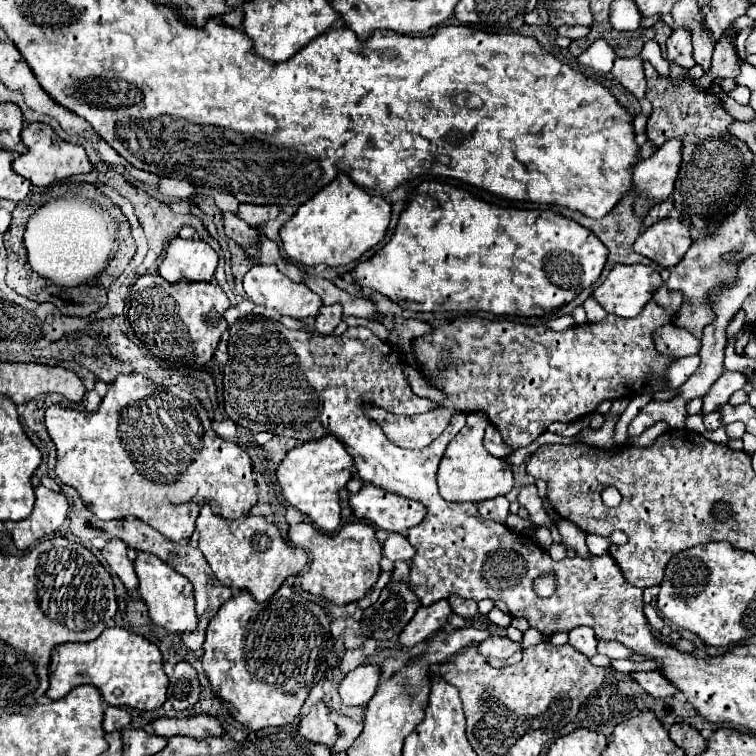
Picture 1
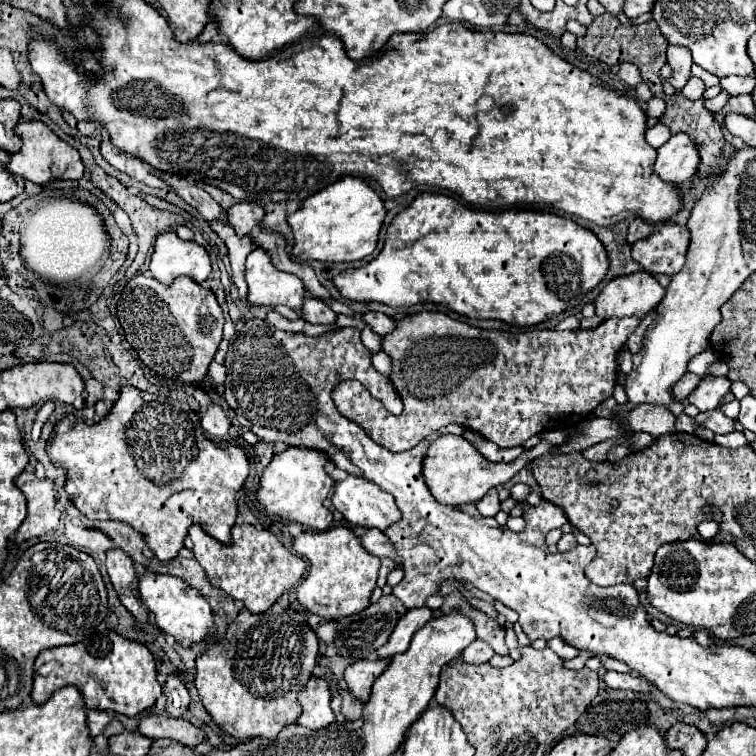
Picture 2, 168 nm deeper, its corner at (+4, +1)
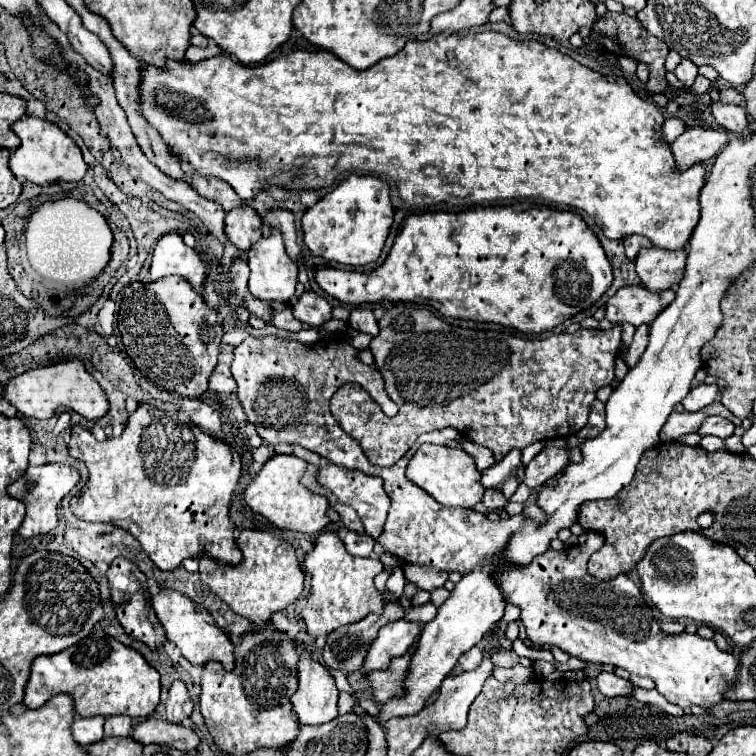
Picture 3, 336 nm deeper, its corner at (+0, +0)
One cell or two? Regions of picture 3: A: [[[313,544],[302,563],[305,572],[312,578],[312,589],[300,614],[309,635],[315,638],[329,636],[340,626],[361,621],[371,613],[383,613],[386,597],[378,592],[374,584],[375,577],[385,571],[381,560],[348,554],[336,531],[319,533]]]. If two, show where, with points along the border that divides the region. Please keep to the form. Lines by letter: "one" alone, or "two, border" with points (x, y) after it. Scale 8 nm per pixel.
A: one

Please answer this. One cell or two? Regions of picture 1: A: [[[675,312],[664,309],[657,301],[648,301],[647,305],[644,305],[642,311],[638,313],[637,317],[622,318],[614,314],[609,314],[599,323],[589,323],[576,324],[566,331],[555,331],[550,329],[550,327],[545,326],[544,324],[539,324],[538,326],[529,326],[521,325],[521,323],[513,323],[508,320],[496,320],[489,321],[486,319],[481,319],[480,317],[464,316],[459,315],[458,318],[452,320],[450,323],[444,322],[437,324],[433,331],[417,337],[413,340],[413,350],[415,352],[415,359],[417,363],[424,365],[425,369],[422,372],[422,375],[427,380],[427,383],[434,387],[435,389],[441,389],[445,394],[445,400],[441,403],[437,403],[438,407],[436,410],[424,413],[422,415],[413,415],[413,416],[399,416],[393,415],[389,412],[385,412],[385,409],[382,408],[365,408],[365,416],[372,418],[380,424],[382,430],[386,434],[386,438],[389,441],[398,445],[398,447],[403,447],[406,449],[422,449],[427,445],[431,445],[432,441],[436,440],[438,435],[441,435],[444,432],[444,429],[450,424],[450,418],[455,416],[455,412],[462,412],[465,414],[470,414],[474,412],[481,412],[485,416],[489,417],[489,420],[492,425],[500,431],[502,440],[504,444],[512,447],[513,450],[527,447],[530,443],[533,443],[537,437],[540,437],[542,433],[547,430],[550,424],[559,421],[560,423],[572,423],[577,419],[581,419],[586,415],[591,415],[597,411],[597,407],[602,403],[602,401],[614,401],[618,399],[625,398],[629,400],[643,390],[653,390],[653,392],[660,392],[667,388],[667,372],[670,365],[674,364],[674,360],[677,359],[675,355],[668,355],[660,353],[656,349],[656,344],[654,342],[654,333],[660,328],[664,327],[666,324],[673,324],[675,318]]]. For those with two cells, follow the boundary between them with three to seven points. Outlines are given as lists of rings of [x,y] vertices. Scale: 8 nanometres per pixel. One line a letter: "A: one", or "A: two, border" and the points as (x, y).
A: one

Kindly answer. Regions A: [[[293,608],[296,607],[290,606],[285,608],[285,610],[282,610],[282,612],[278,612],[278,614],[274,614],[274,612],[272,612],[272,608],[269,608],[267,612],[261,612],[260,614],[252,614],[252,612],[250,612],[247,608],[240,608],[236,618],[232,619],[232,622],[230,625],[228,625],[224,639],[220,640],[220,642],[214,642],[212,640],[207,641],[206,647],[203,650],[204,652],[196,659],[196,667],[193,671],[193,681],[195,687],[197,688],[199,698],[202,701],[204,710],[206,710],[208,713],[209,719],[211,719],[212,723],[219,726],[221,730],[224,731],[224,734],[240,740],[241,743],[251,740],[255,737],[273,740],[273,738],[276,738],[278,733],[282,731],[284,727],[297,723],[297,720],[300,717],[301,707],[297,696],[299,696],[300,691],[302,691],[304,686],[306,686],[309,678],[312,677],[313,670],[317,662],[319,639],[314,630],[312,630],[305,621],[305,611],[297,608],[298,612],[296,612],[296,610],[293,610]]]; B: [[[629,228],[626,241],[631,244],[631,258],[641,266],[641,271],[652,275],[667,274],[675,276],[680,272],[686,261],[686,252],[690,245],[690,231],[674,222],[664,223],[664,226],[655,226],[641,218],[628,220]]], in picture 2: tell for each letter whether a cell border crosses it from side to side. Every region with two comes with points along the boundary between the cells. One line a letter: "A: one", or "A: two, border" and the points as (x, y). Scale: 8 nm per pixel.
A: one
B: two, border (656, 226), (651, 233), (644, 238), (638, 239), (631, 245)

